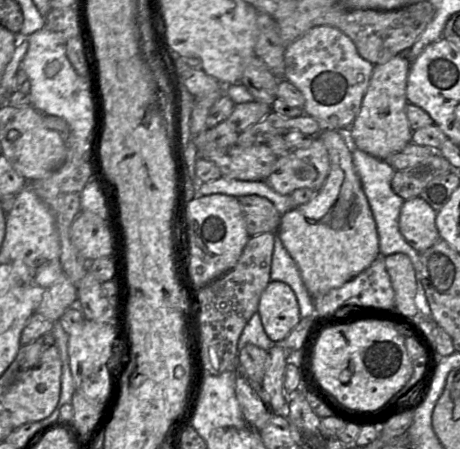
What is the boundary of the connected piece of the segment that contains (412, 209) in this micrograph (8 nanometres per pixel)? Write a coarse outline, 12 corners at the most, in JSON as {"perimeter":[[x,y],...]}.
{"perimeter":[[420,196],[405,200],[399,230],[418,253],[441,238],[437,212]]}

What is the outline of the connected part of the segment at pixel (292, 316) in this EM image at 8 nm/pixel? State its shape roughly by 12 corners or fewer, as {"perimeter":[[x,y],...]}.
{"perimeter":[[268,283],[257,313],[274,344],[301,319],[294,291]]}

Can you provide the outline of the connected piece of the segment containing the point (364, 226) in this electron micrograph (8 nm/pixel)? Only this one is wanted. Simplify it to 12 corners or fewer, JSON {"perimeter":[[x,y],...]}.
{"perimeter":[[317,137],[329,174],[278,234],[312,298],[380,255],[350,148]]}

